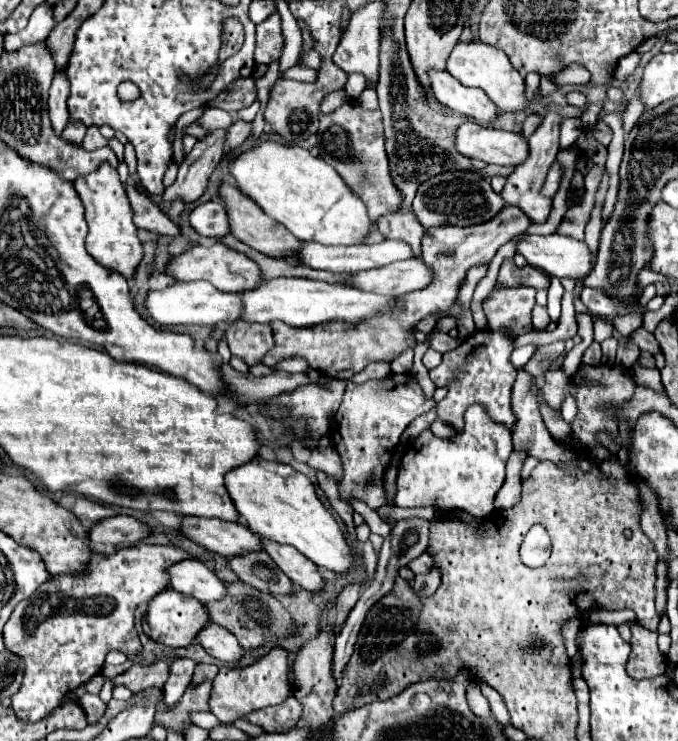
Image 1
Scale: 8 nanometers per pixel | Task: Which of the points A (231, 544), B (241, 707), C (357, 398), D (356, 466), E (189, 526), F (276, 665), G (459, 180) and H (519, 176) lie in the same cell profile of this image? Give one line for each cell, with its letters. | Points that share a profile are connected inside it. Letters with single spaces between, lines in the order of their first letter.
A E
B F
C D
G
H

